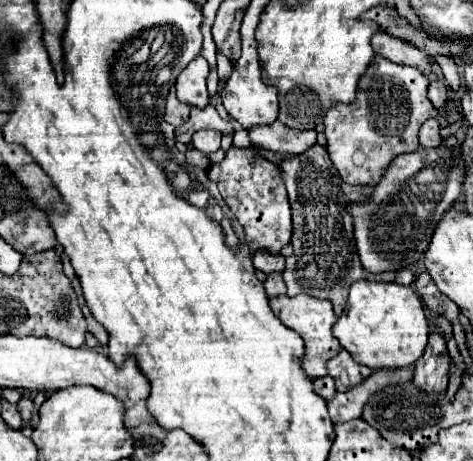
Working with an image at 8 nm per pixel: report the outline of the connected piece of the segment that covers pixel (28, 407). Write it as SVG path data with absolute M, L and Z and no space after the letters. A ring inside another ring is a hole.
M22 397L22 401L18 403L18 411L22 415L24 421L30 421L34 415L36 415L36 407L34 407L34 401L30 397Z

